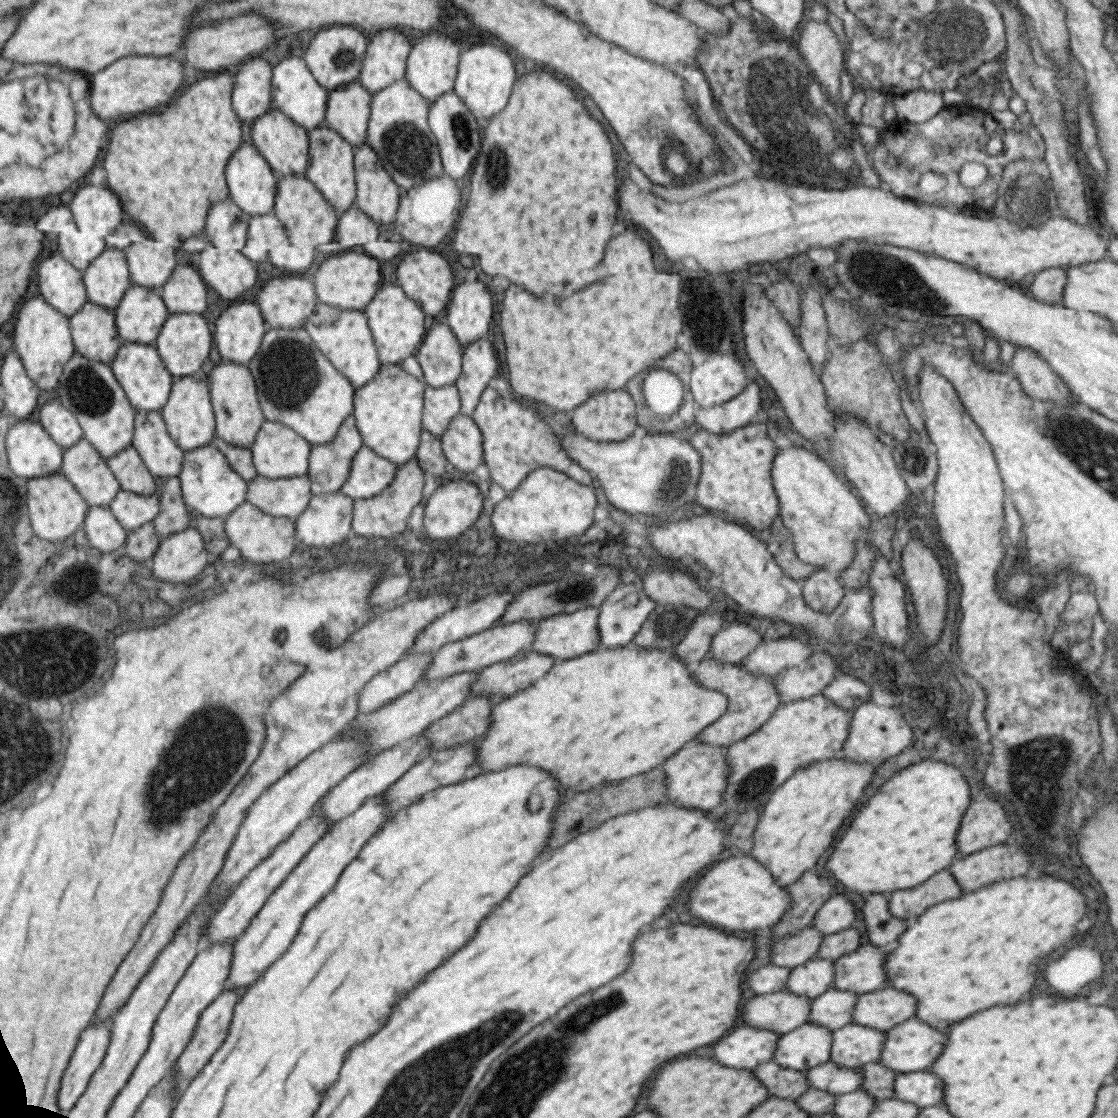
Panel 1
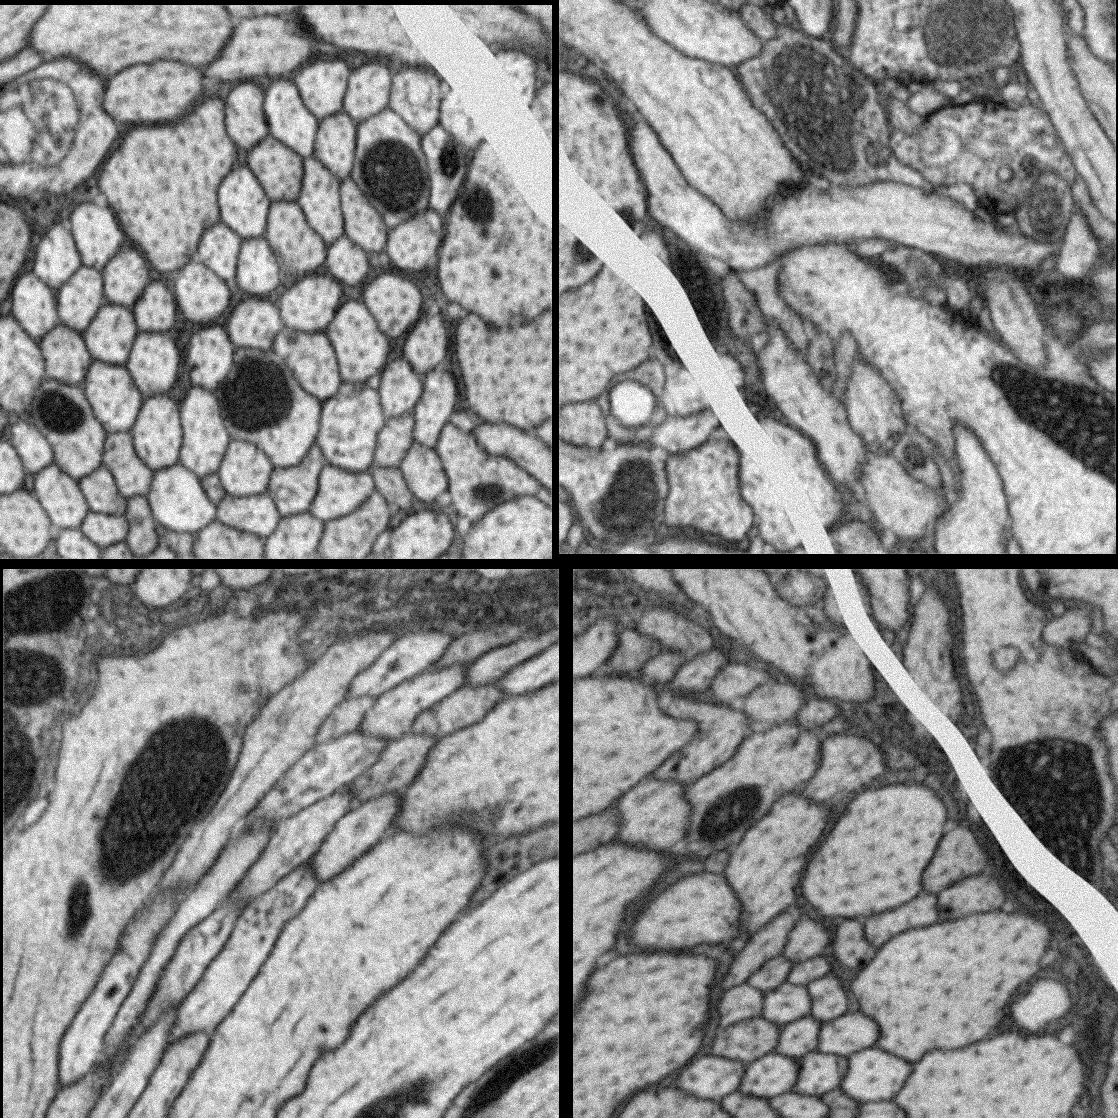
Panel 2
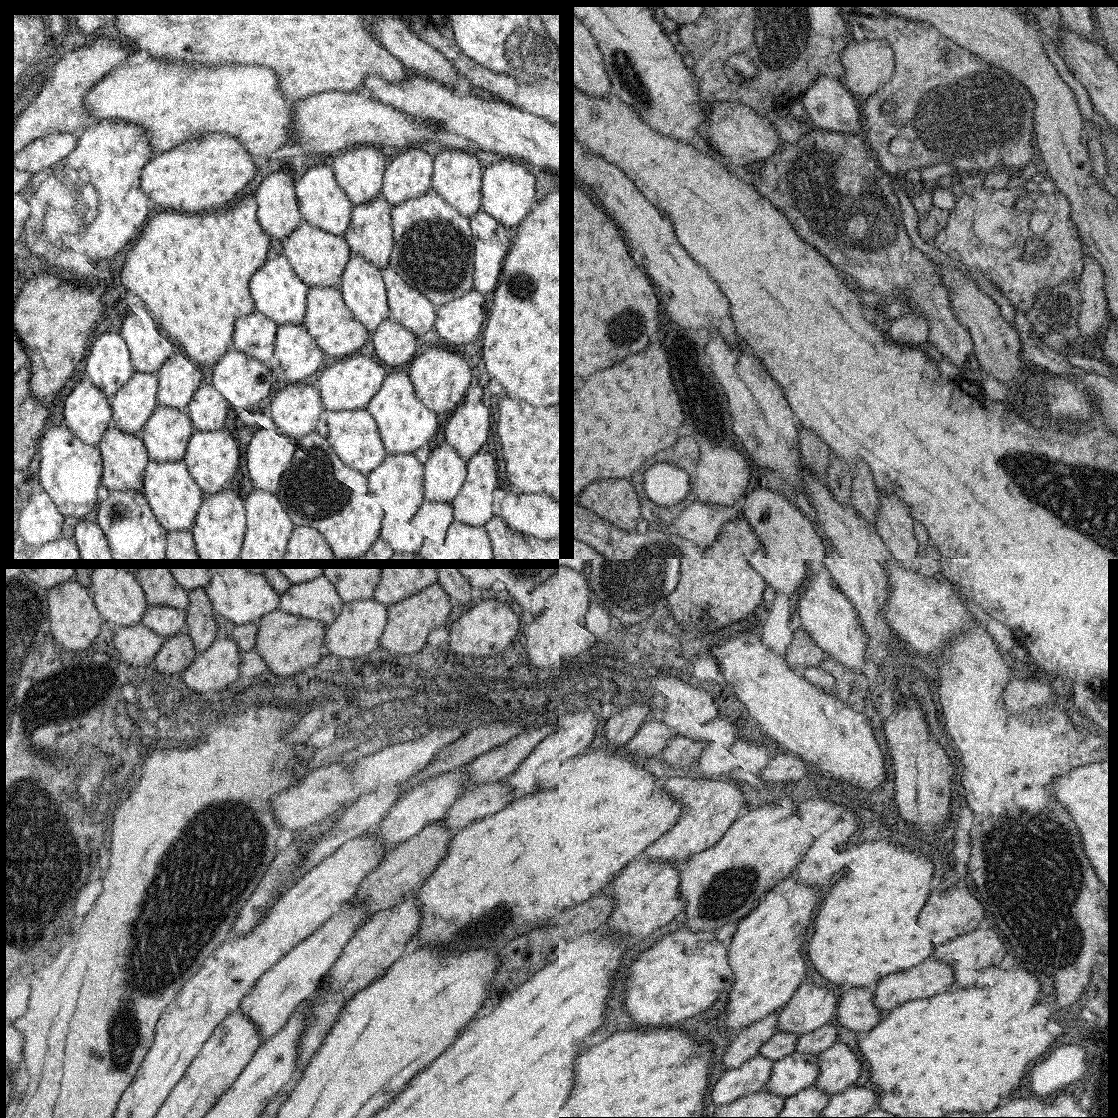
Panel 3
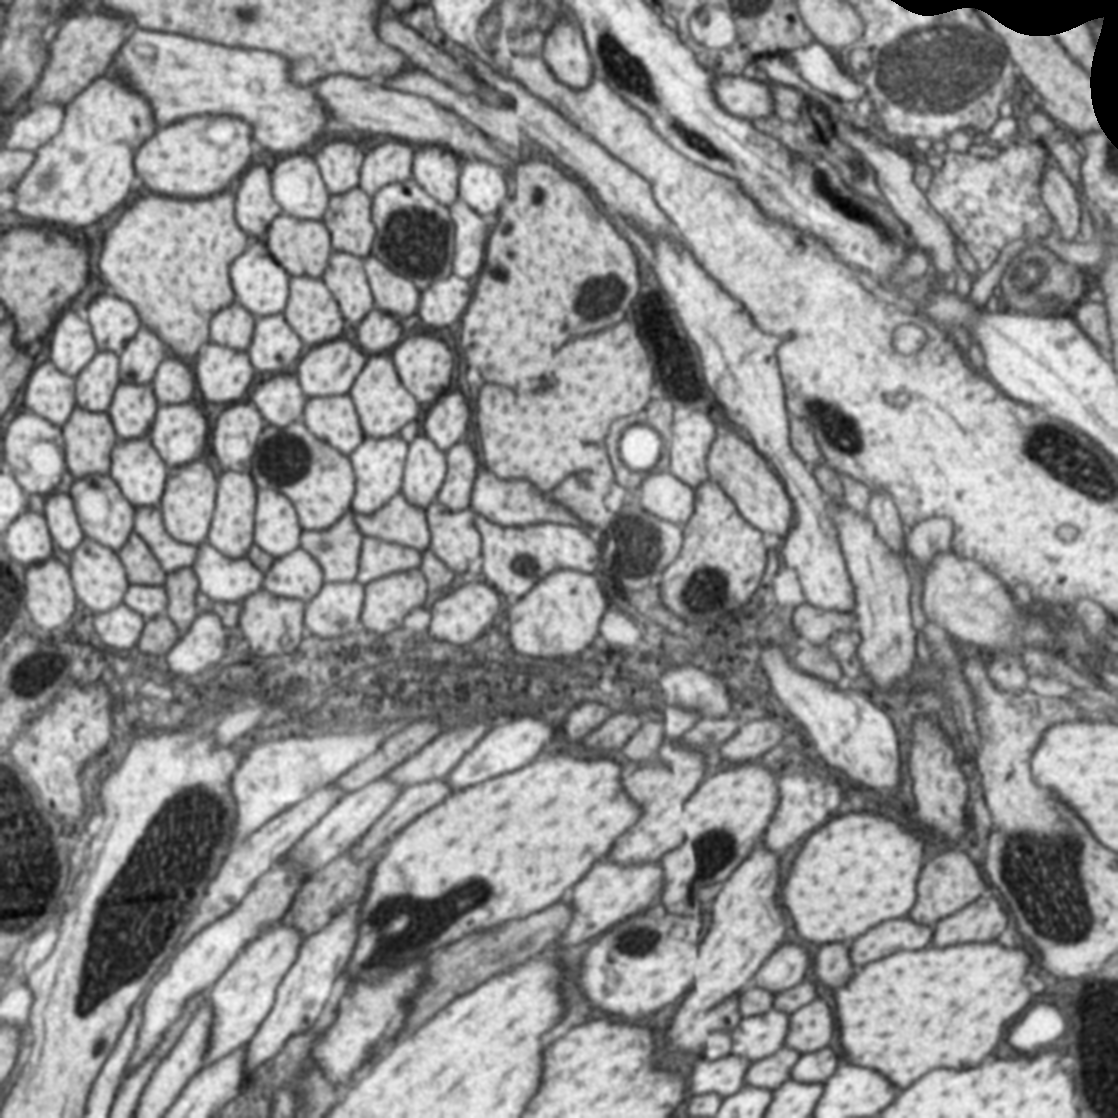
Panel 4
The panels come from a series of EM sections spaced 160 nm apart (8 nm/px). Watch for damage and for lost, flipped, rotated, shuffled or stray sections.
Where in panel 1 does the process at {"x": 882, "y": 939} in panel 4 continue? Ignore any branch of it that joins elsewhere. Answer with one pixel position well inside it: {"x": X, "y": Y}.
{"x": 906, "y": 904}

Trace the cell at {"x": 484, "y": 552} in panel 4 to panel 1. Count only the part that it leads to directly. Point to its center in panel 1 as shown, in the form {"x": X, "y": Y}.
{"x": 515, "y": 442}

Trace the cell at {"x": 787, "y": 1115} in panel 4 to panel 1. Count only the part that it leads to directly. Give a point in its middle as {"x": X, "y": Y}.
{"x": 853, "y": 1045}

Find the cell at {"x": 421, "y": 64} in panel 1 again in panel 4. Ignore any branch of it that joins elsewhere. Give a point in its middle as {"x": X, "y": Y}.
{"x": 434, "y": 168}

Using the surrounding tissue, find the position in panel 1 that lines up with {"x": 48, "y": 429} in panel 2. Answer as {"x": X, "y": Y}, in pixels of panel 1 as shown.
{"x": 81, "y": 416}

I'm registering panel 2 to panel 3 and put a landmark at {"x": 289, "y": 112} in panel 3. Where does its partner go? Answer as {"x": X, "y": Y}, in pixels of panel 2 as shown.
{"x": 257, "y": 34}

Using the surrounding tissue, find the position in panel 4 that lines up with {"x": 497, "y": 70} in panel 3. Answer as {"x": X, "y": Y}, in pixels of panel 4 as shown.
{"x": 474, "y": 48}

